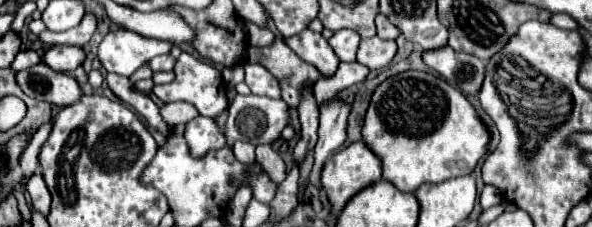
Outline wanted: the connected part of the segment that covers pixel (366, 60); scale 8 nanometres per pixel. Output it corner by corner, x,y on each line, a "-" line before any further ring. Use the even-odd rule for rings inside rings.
370,37
360,43
358,63
370,69
382,69
394,59
396,51
398,51
396,41
384,41
380,37

